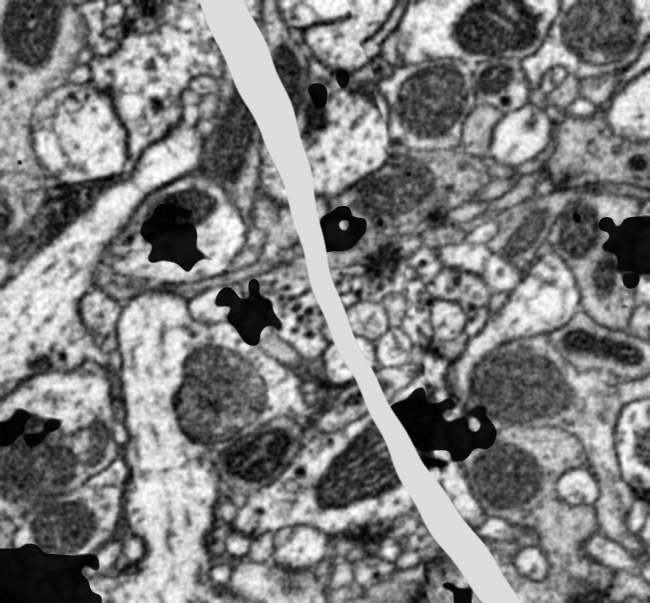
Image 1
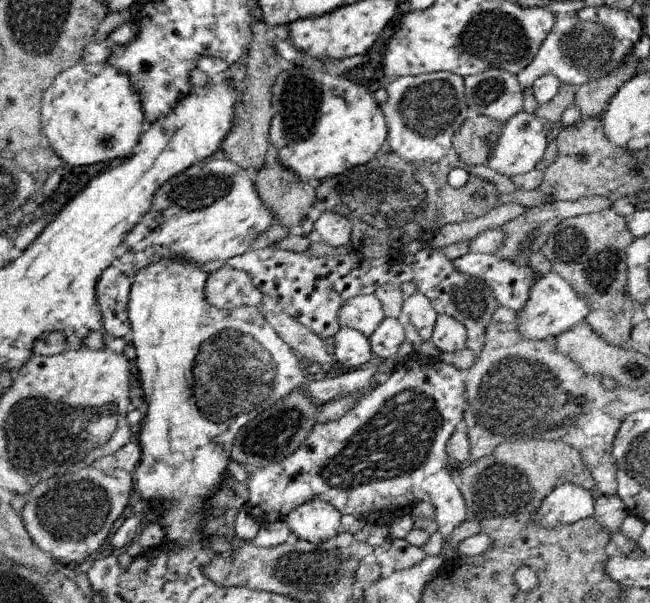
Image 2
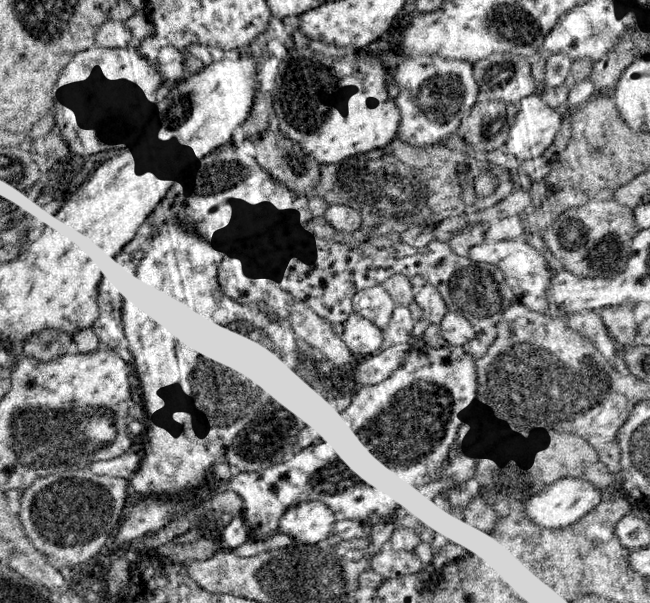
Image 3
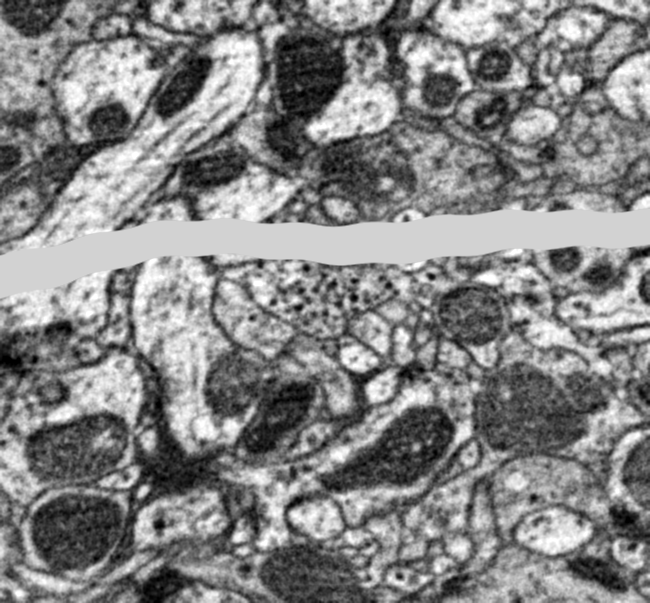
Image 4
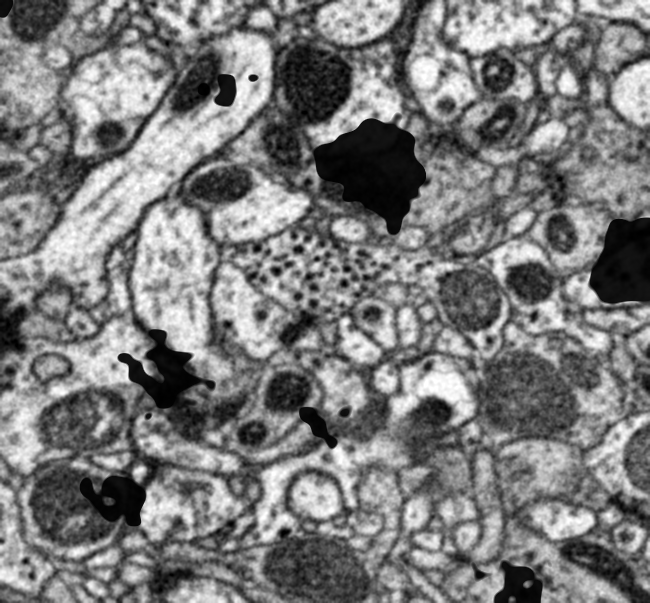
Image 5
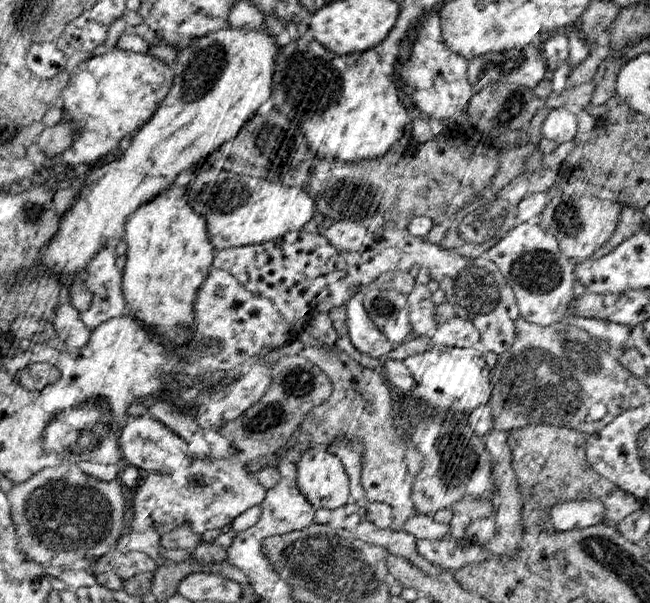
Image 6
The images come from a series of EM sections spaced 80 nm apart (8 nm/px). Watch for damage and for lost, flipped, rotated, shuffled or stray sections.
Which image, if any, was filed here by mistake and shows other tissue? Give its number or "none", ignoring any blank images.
none

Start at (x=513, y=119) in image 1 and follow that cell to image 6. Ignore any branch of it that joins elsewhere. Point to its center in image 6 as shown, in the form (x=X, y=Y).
(x=561, y=125)

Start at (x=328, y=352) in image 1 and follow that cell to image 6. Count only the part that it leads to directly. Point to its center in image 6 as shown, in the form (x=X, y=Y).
(x=369, y=340)

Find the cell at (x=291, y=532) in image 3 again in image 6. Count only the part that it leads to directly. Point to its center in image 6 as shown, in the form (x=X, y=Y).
(x=323, y=482)

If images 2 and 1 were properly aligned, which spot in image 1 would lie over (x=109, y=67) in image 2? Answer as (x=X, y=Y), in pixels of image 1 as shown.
(x=101, y=82)

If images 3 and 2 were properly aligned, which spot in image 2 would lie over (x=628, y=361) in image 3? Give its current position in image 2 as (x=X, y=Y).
(x=620, y=371)

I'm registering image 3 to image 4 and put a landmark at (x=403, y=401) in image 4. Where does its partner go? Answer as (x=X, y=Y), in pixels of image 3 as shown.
(x=409, y=379)

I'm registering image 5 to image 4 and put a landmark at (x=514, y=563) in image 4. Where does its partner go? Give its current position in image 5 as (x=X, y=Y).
(x=513, y=545)

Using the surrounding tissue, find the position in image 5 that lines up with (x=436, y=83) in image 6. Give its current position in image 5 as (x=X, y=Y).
(x=444, y=74)

